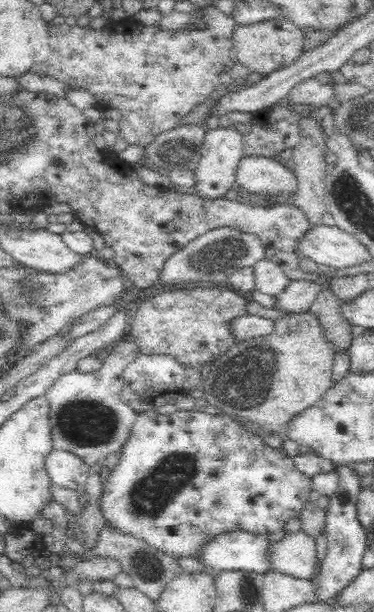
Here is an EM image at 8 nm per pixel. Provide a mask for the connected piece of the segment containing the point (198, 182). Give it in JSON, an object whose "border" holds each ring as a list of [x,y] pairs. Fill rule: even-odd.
{"border":[[[234,126],[207,129],[206,139],[200,149],[200,158],[197,167],[192,169],[192,187],[195,193],[206,200],[220,200],[231,189],[236,188],[235,171],[243,159],[243,134]]]}

